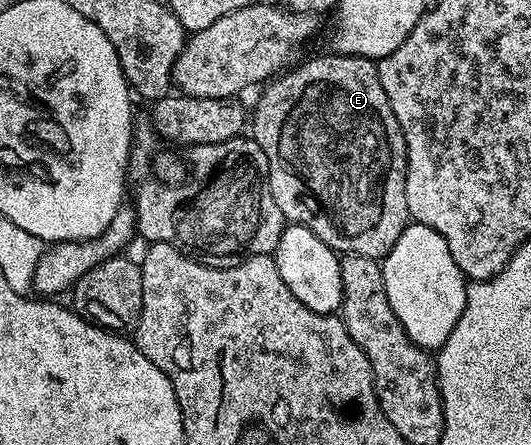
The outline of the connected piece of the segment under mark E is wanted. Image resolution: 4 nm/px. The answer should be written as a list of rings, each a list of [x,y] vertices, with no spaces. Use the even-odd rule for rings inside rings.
[[[331,55],[316,56],[313,60],[298,65],[293,72],[285,71],[271,82],[265,83],[260,93],[260,101],[250,116],[250,136],[258,146],[262,146],[262,154],[266,154],[270,194],[273,195],[274,202],[284,215],[285,221],[303,224],[305,228],[318,234],[318,238],[322,238],[322,242],[326,242],[338,254],[353,252],[371,260],[380,260],[387,256],[394,242],[398,242],[402,230],[410,223],[406,206],[406,170],[408,169],[406,142],[398,126],[398,118],[394,118],[394,110],[390,110],[390,98],[386,98],[386,90],[382,90],[382,82],[378,82],[376,64],[364,56]]]

